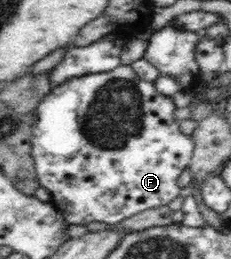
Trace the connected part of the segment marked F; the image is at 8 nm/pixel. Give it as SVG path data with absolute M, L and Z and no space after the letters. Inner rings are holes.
M121 65L108 73L86 74L51 88L50 92L42 98L34 113L38 114L38 122L36 122L36 130L32 132L34 136L31 140L31 155L35 161L39 184L50 191L52 196L50 203L65 216L66 223L86 225L89 222L105 222L106 224L118 224L125 218L135 216L136 213L148 210L148 208L168 205L180 195L178 176L190 164L194 141L192 136L186 136L180 132L180 124L174 116L176 110L177 107L171 98L159 94L153 83L140 79L132 66Z

